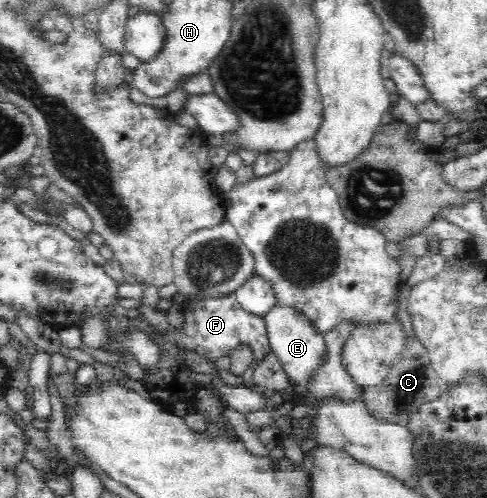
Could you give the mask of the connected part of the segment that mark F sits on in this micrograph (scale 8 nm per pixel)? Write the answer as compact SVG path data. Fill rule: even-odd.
M234 294L225 298L189 301L184 310L185 329L172 330L172 342L180 344L182 348L190 349L212 361L229 356L236 347L242 344L252 350L256 359L260 361L273 353L265 321L261 317L244 311L238 305Z

